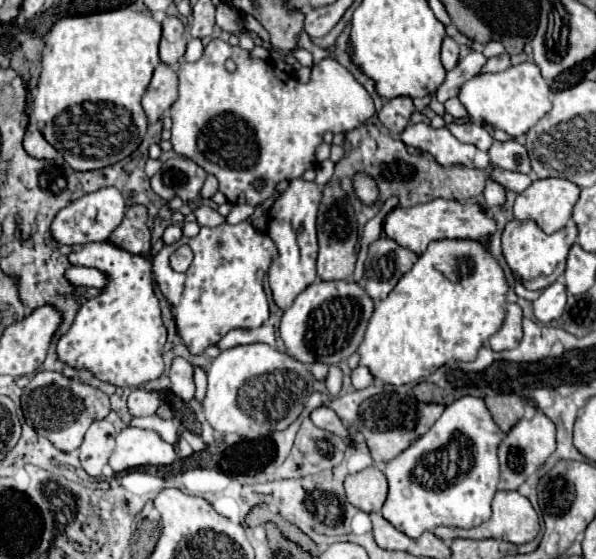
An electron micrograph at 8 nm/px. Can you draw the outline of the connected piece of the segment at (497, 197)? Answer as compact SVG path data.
M491 177L487 179L487 187L485 187L485 201L487 201L487 207L493 207L493 205L501 205L505 201L505 189L503 185L499 185L497 181L493 181Z

